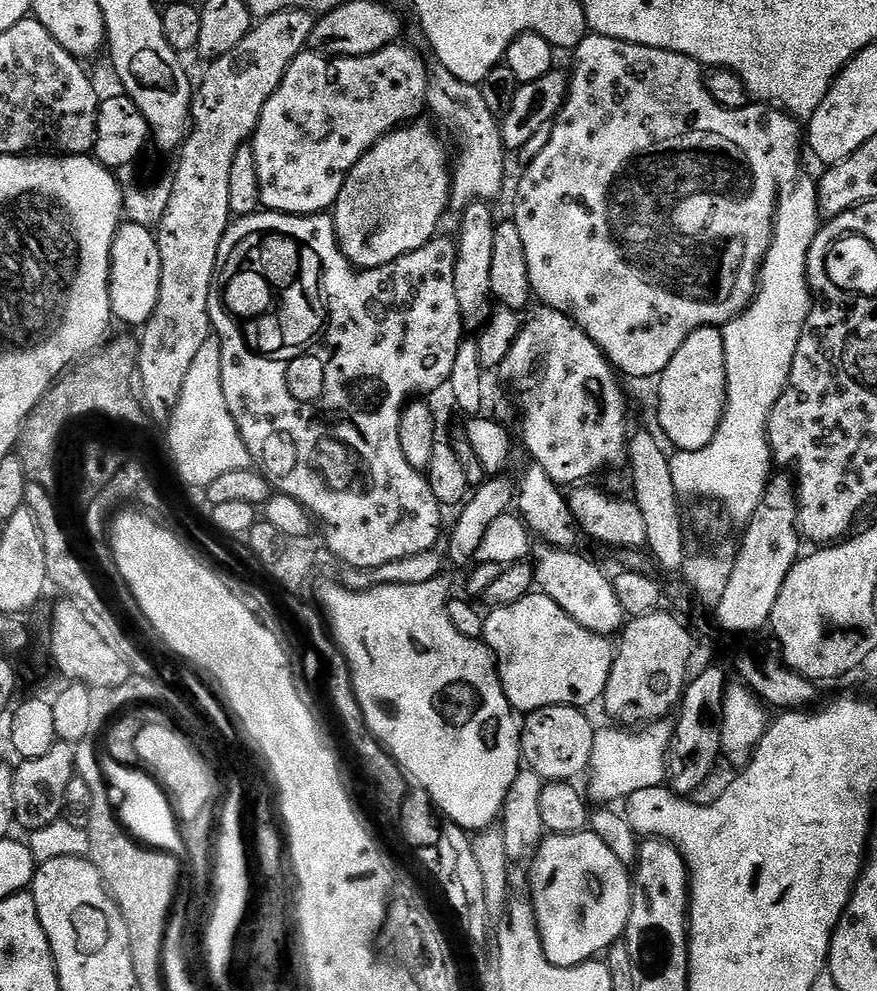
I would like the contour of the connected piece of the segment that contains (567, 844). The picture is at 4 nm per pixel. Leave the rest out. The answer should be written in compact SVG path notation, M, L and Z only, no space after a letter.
M591 830L543 837L530 861L528 888L546 958L556 968L573 967L607 953L627 933L632 877L614 850Z

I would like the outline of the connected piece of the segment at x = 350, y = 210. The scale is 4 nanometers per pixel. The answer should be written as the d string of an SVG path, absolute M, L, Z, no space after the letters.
M409 122L382 137L354 166L338 194L334 205L336 240L345 258L357 270L386 266L426 246L437 235L436 227L444 212L449 211L453 176L450 156L448 160L448 152L435 130L420 123Z

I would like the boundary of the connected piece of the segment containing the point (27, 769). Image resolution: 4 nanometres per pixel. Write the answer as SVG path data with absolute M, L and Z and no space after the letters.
M58 742L50 746L47 754L33 760L20 760L12 773L12 789L14 790L15 823L27 830L35 830L42 826L50 826L50 822L61 819L65 815L64 799L66 786L76 776L76 749L71 744Z

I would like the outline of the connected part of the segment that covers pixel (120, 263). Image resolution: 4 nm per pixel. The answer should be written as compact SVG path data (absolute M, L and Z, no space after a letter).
M131 222L121 223L112 243L110 262L110 306L112 315L124 324L143 326L148 323L158 306L158 290L162 282L162 258L156 233L146 226Z

